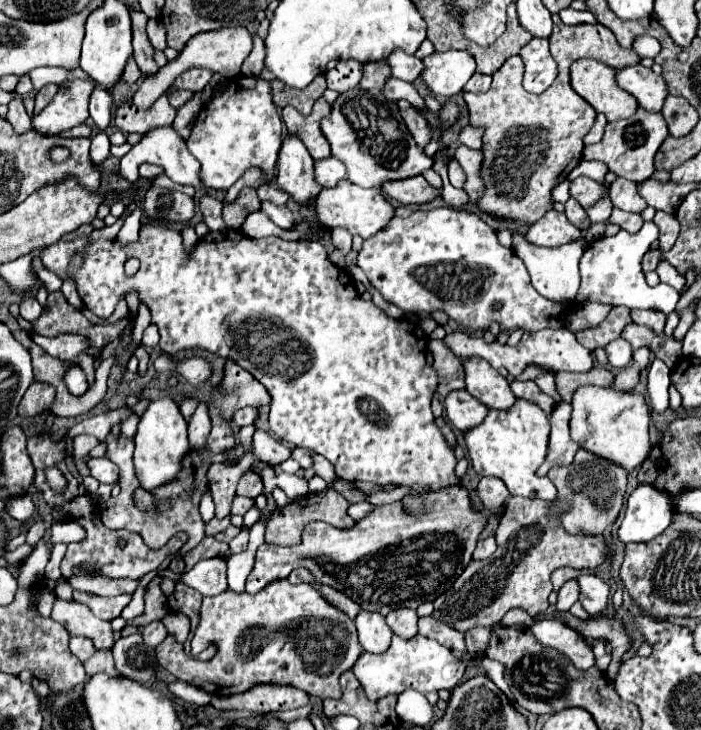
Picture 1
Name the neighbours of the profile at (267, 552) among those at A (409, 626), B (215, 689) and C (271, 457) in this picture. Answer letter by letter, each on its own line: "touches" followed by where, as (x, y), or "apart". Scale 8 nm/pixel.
A: touches (401, 607)
B: touches (265, 586)
C: apart

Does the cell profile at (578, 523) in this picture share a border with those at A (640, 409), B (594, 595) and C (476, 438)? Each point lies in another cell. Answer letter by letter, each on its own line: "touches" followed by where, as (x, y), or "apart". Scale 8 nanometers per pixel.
A: touches (605, 458)
B: apart
C: touches (555, 485)

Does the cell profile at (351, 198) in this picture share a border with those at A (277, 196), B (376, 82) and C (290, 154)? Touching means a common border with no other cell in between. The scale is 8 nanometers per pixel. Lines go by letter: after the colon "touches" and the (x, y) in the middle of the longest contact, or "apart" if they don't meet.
A: apart
B: apart
C: touches (318, 195)

